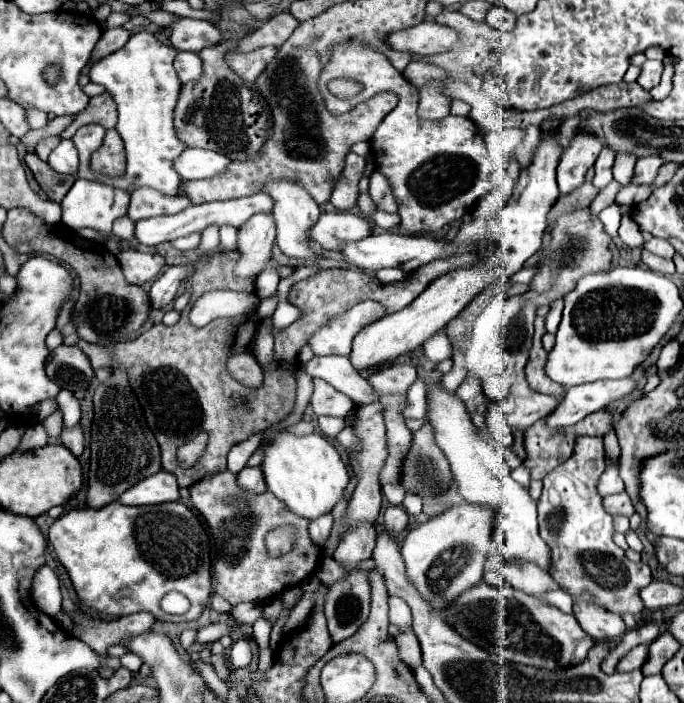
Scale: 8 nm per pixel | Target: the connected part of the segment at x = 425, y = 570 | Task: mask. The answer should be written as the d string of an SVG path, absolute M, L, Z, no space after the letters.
M458 501L440 515L408 531L402 543L406 573L434 611L442 611L464 589L482 581L484 561L492 549L492 513L480 505Z

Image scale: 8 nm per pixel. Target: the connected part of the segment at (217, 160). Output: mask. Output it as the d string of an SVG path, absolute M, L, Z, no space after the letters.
M184 149L184 153L174 163L182 181L222 175L228 171L228 165L230 165L228 157L208 149Z

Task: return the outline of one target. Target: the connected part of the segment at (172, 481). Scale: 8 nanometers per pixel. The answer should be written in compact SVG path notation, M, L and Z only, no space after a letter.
M158 471L144 481L136 483L132 489L120 495L120 503L124 505L158 505L166 501L178 501L178 483L172 473Z

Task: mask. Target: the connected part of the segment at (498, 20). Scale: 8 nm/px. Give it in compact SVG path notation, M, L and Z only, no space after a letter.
M490 7L488 15L486 15L486 23L500 31L512 31L516 25L516 15L502 7Z

